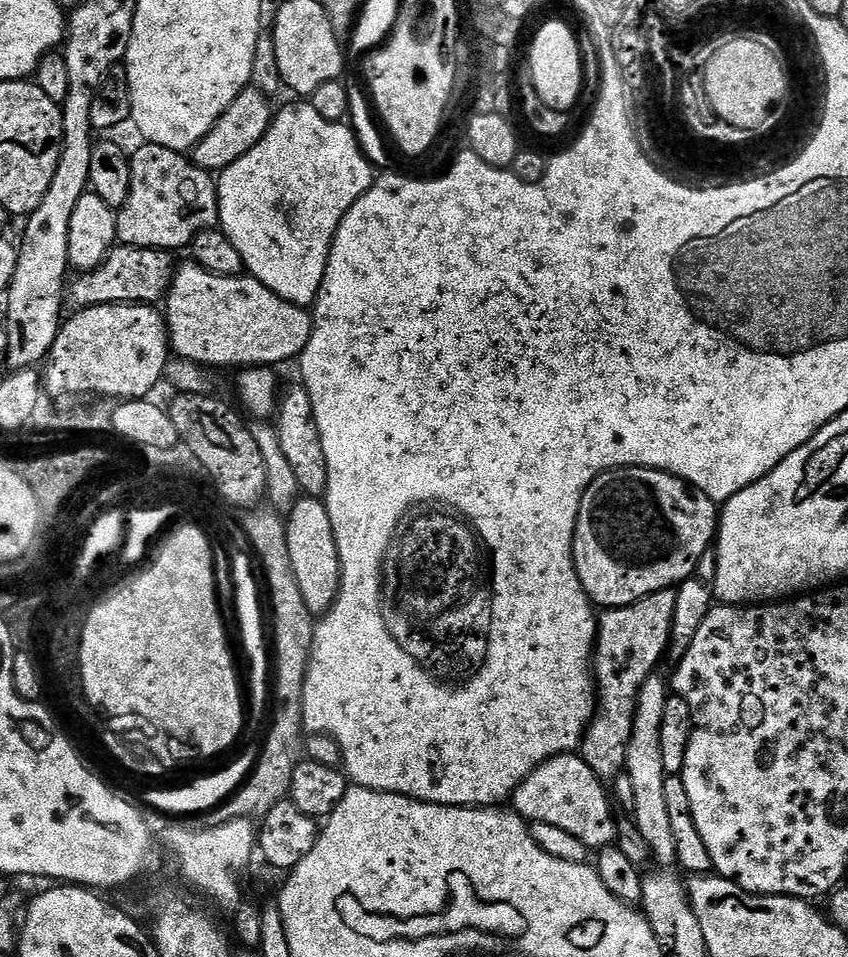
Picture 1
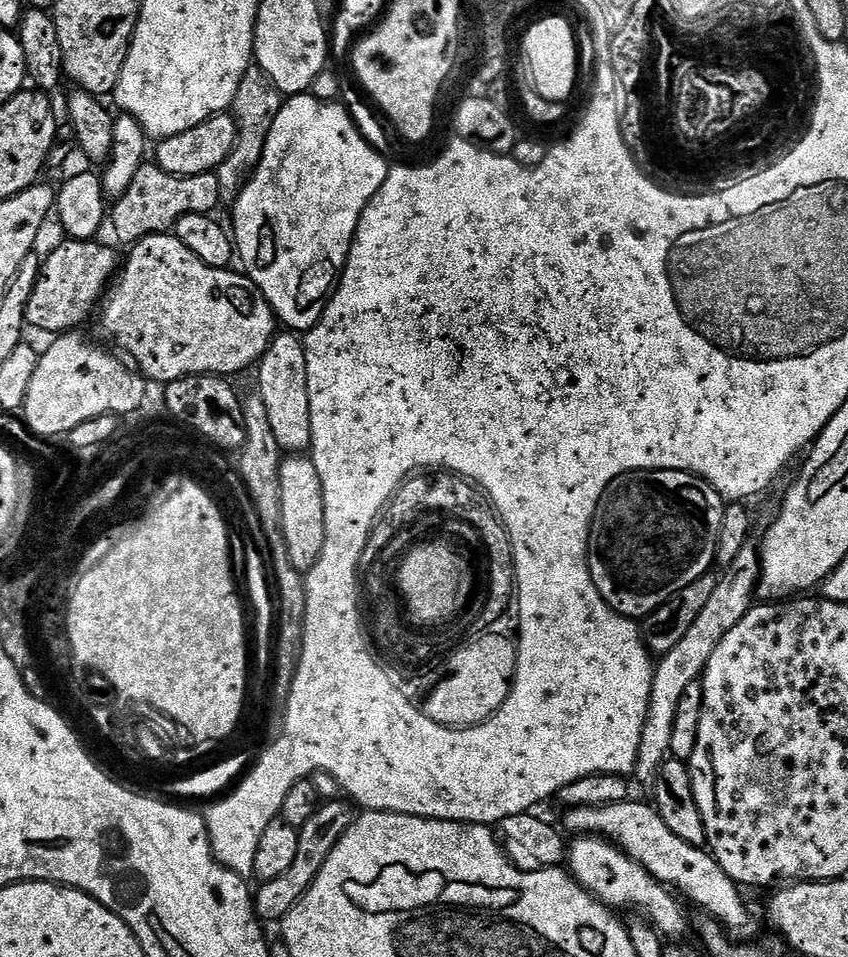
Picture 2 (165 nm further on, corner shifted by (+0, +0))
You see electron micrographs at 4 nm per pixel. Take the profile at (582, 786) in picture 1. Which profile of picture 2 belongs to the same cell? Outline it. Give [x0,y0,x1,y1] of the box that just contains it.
[563,803,752,933]

